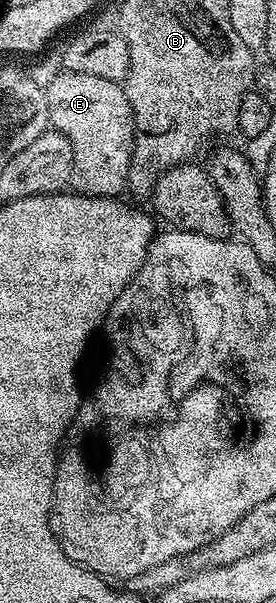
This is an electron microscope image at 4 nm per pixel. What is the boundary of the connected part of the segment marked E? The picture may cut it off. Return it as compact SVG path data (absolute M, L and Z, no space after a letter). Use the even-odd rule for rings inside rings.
M62 71L52 76L46 95L50 128L65 135L73 147L70 188L87 197L122 194L127 189L127 176L135 146L133 111L122 84L101 79L97 75Z

